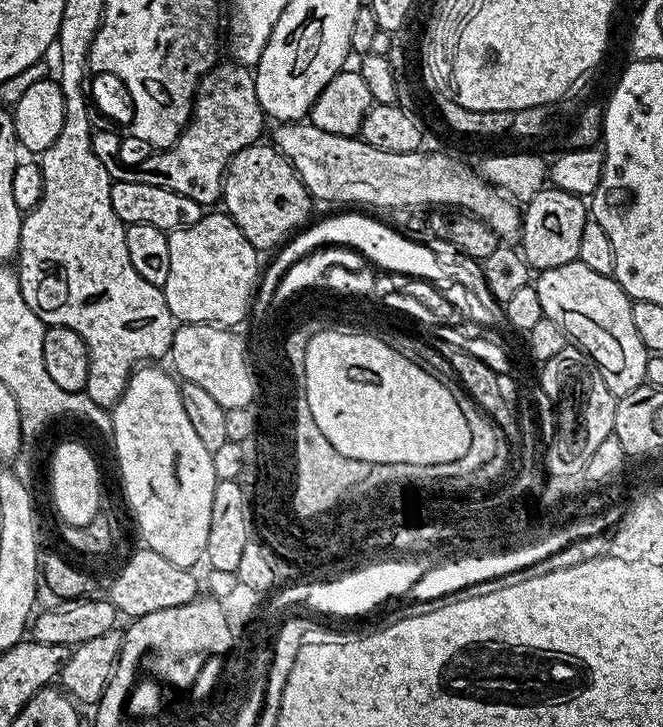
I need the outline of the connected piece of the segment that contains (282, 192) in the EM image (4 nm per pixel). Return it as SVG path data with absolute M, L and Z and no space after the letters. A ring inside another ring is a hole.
M257 142L238 150L224 175L223 211L261 253L279 249L309 223L314 201L294 166L268 142Z

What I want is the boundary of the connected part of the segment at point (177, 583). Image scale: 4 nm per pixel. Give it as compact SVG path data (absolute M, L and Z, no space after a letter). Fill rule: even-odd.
M141 547L141 552L136 552L124 565L120 568L120 573L116 576L116 581L112 584L112 593L110 599L117 613L128 615L128 618L145 616L146 614L154 614L154 610L170 610L174 606L186 606L189 602L197 599L196 592L196 576L192 568L183 568L182 566L174 566L174 562L170 562L170 558L162 558L162 554L158 554L153 548Z

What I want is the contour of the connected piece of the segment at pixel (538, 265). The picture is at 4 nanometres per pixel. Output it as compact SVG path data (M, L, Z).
M545 186L522 208L522 251L529 269L537 273L554 266L575 264L580 259L578 245L582 243L582 230L590 219L590 208L581 197L555 186Z

